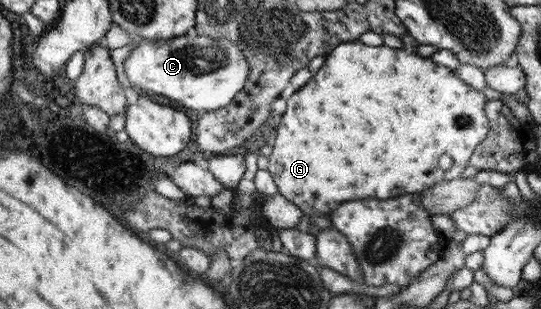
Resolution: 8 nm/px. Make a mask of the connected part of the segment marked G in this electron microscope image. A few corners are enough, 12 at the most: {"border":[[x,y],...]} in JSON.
{"border":[[335,46],[268,156],[303,215],[460,177],[485,96]]}

